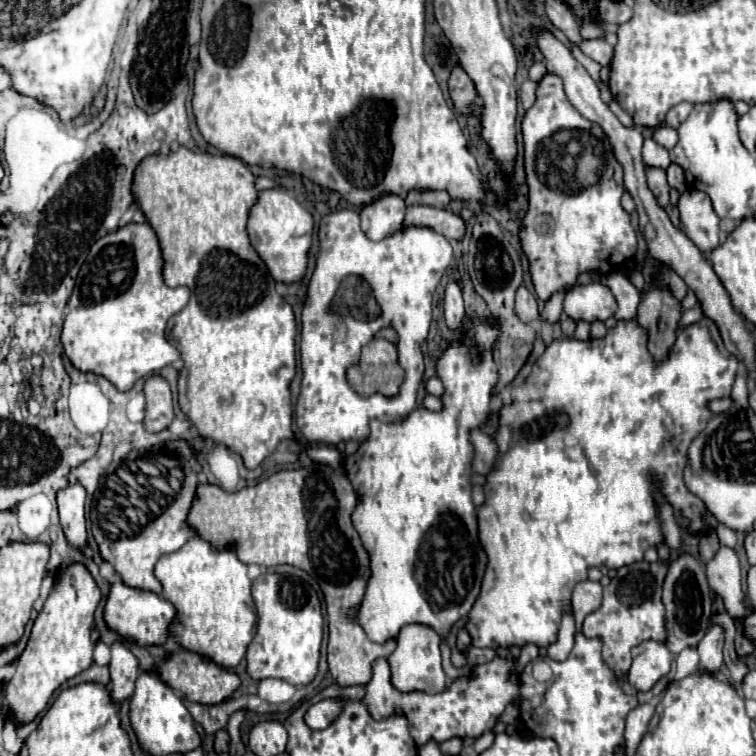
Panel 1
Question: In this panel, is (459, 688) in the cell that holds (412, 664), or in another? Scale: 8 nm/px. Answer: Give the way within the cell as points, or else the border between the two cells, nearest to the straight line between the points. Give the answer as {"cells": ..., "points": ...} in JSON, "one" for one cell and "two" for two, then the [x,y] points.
{"cells":"two","points":[[387,658],[390,664],[392,683],[400,691],[418,690],[431,694],[440,693],[440,691],[446,689],[449,679]]}

